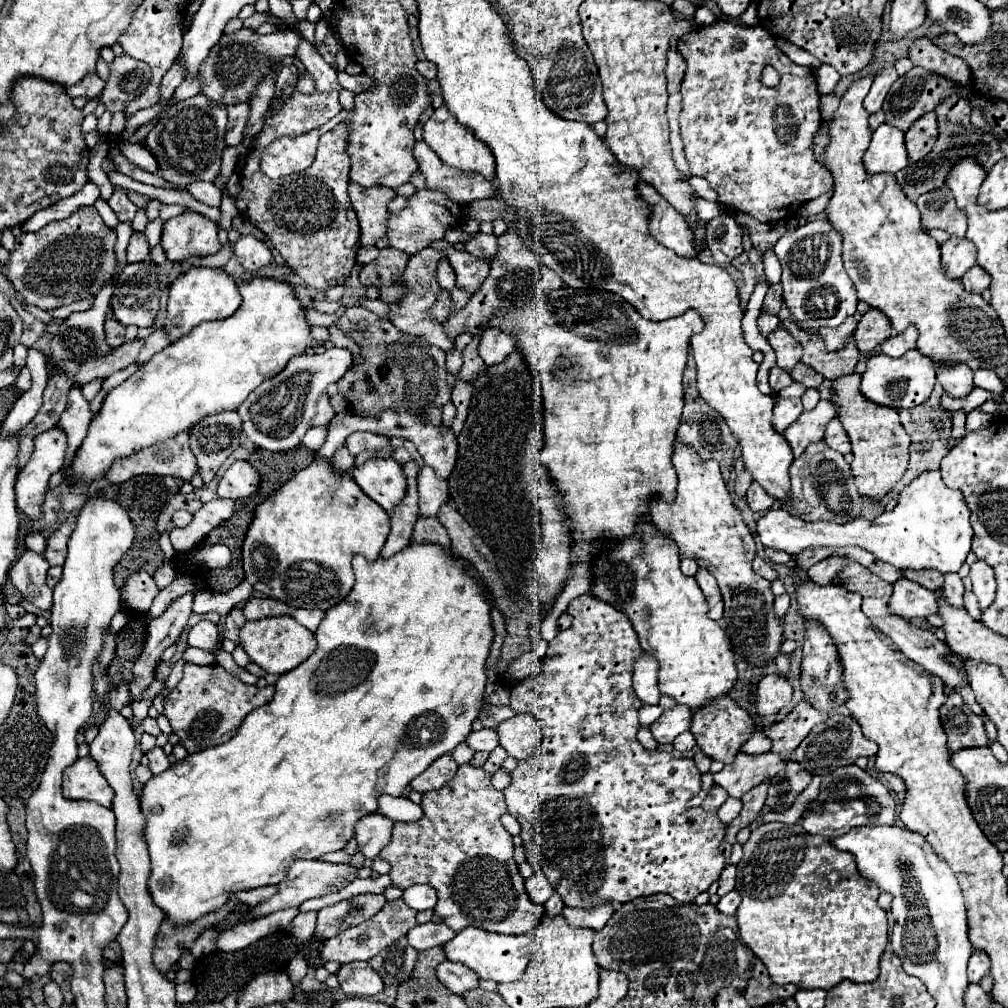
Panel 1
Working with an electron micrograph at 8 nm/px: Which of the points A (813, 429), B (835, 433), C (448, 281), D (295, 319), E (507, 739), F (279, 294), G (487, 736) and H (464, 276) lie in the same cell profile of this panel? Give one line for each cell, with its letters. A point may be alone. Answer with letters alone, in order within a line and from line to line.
A
B
C
D F
E
G
H

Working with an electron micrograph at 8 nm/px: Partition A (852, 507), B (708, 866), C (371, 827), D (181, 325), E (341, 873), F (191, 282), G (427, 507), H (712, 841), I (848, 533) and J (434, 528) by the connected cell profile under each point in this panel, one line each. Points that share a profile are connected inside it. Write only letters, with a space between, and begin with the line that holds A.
A
B H
C
D F
E
G
I
J

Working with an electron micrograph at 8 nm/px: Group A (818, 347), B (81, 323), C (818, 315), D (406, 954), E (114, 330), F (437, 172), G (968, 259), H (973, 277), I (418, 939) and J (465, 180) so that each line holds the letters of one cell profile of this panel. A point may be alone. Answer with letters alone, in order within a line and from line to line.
A
B
C
D
E
F J
G
H
I

